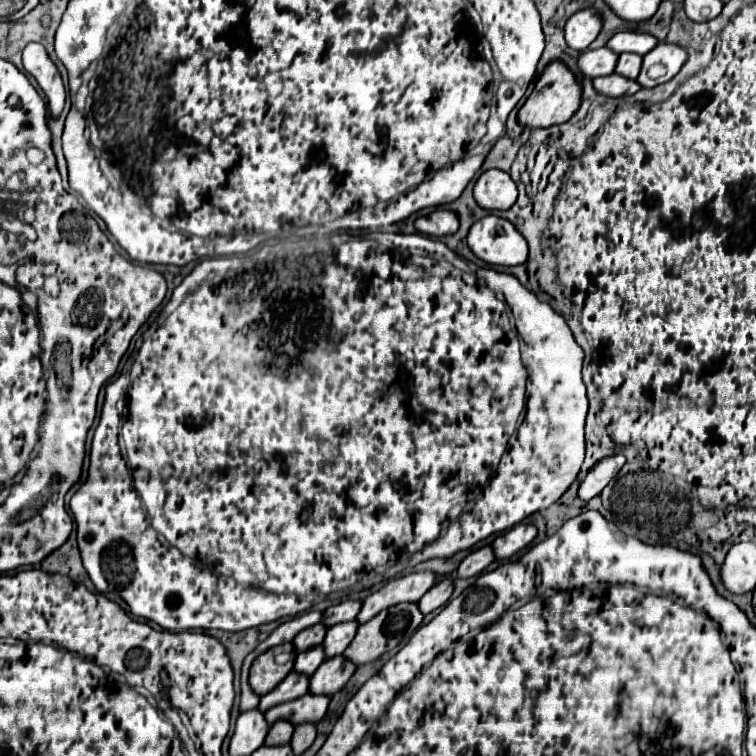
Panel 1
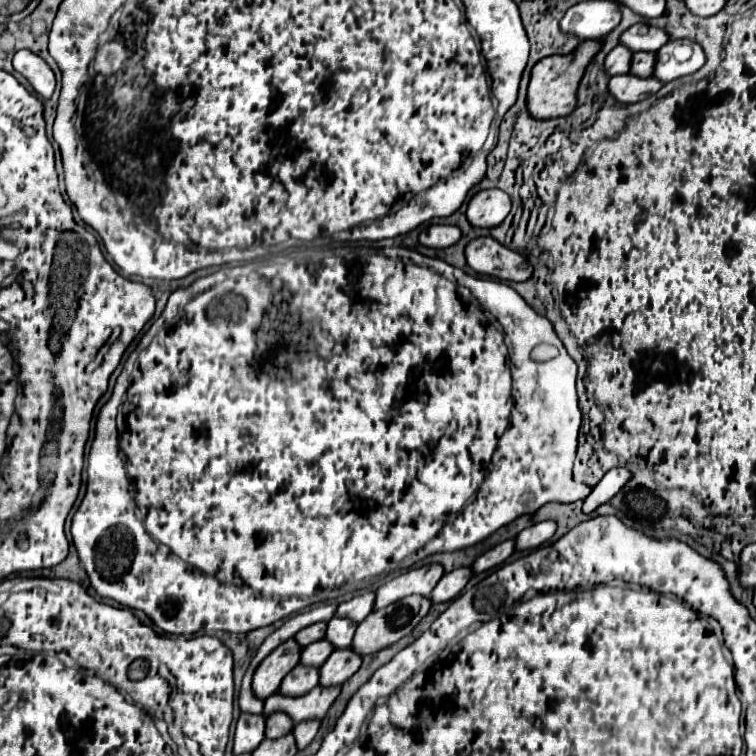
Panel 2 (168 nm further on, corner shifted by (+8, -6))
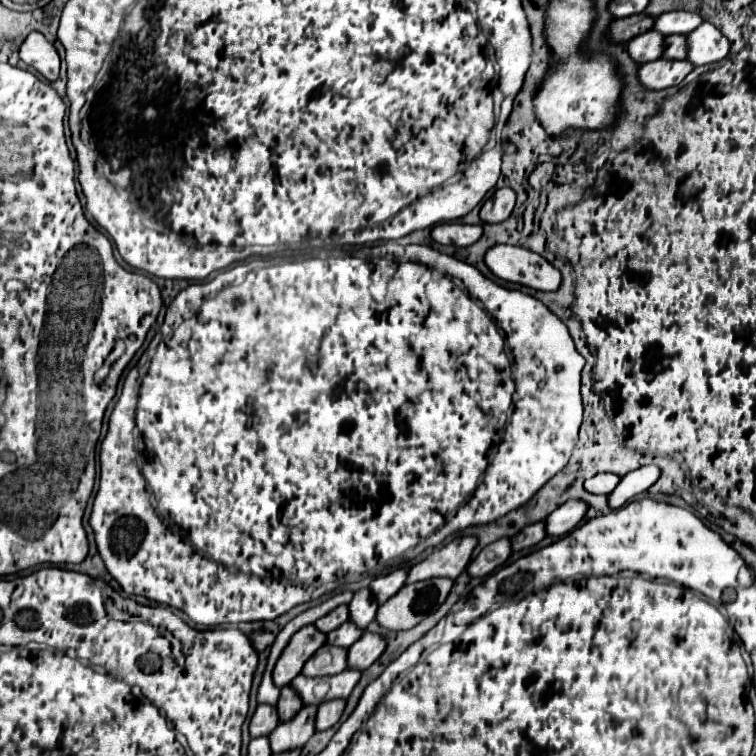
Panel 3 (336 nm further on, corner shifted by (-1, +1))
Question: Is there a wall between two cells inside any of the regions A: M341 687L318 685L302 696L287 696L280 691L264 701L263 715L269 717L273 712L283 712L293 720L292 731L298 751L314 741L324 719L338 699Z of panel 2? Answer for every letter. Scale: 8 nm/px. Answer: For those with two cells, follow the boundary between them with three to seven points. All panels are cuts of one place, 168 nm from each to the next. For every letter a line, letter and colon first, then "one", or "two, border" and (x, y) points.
A: two, border (321, 720), (315, 718), (304, 719), (294, 724)

